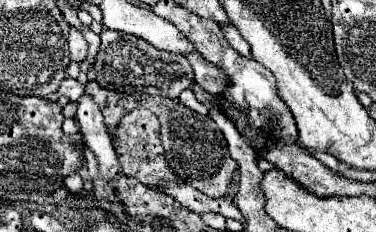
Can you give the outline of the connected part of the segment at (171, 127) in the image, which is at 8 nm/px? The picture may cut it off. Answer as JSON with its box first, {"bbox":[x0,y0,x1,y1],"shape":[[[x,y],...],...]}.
{"bbox":[86,81,236,197],"shape":[[[90,81],[86,85],[86,93],[100,105],[104,117],[106,117],[106,127],[108,133],[112,135],[120,119],[126,115],[126,109],[136,109],[136,107],[146,107],[154,111],[154,115],[160,119],[162,125],[162,141],[164,141],[164,155],[170,167],[180,173],[180,177],[202,191],[208,197],[224,197],[228,195],[228,187],[232,183],[232,175],[236,171],[236,161],[230,157],[226,149],[226,139],[222,137],[222,131],[214,125],[214,121],[208,115],[198,115],[192,109],[184,107],[176,99],[164,99],[164,97],[134,97],[134,95],[124,95],[118,91],[108,91],[102,89],[96,81]]]}

